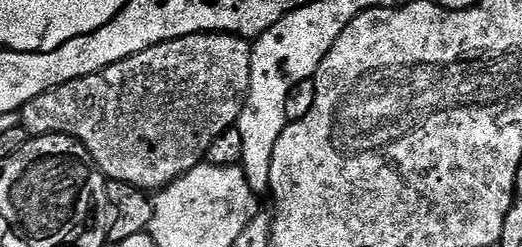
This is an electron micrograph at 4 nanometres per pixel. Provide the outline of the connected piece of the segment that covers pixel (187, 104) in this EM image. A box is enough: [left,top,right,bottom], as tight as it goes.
[21,33,253,191]

